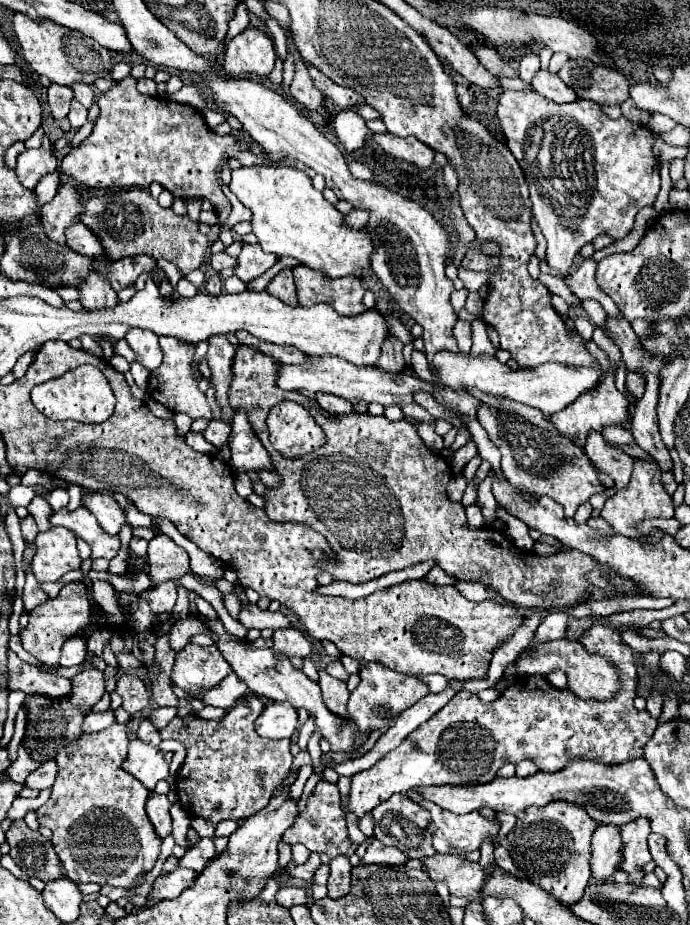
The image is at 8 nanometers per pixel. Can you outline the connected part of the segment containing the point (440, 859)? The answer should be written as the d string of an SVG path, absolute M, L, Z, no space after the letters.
M440 855L422 859L426 873L434 883L446 881L450 893L456 897L472 897L468 901L480 901L484 889L484 871L478 863L468 861L464 855Z

